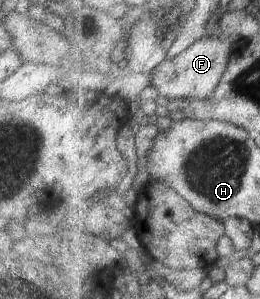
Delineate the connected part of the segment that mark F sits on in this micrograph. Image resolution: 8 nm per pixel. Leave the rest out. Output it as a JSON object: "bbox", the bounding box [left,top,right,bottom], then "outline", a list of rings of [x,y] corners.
{"bbox":[149,34,233,100],"outline":[[[221,34],[219,37],[221,38],[203,36],[174,58],[163,60],[152,74],[149,74],[149,85],[158,91],[159,97],[165,96],[172,100],[208,98],[222,80],[233,50],[232,39],[222,37]]]}

